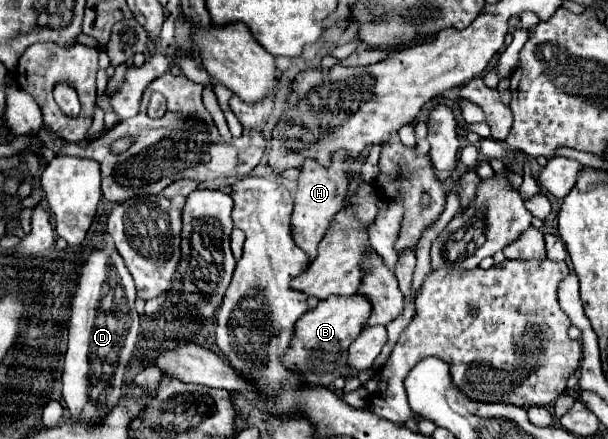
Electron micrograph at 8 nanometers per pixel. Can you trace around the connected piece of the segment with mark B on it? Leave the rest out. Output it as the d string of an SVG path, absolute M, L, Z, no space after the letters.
M329 296L329 300L319 302L315 310L307 310L305 316L297 320L291 346L281 358L283 366L305 378L309 386L331 386L333 380L341 376L349 344L361 334L369 316L371 304L365 296Z

